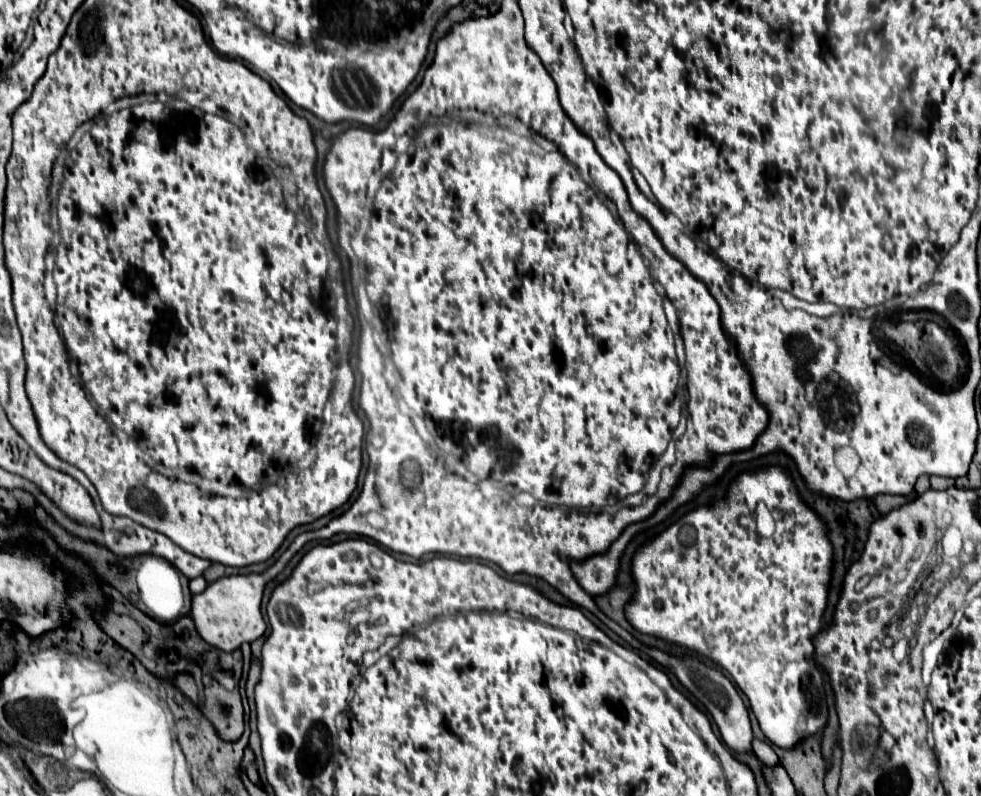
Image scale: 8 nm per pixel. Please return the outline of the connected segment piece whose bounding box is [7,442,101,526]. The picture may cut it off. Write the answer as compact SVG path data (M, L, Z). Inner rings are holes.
M9 442L7 452L13 454L13 468L27 468L27 478L33 480L43 492L47 490L51 500L61 504L61 508L71 518L75 518L77 522L85 522L89 526L99 526L101 524L91 496L87 494L87 490L75 478L65 476L63 472L43 464L35 456L35 452L31 452L29 446L15 448Z

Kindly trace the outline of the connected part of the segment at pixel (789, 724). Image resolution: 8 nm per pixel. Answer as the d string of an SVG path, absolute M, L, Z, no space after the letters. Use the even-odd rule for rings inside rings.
M771 466L771 468L763 468L759 472L745 472L729 486L725 500L719 500L713 506L699 506L697 510L685 514L683 518L679 518L675 524L671 524L667 530L663 530L653 540L649 540L643 548L637 550L637 554L633 558L635 594L633 594L633 600L627 604L627 620L639 632L657 636L657 638L667 640L677 646L685 646L687 650L703 654L711 662L715 662L717 666L727 670L733 676L739 690L743 690L743 694L749 698L753 714L757 716L763 734L779 748L793 748L793 744L797 744L797 740L801 740L803 736L811 736L815 732L823 732L823 728L827 724L827 702L825 702L823 678L821 678L821 672L815 666L815 662L807 660L807 656L811 656L811 652L813 652L811 636L821 630L821 618L823 618L823 612L827 606L827 590L829 590L829 580L831 580L831 560L833 560L833 556L831 556L831 542L827 540L827 528L825 528L823 520L819 520L819 516L809 506L805 506L805 502L799 498L787 470ZM757 502L765 502L765 506L769 508L769 512L775 520L775 534L771 538L763 538L755 530Z

